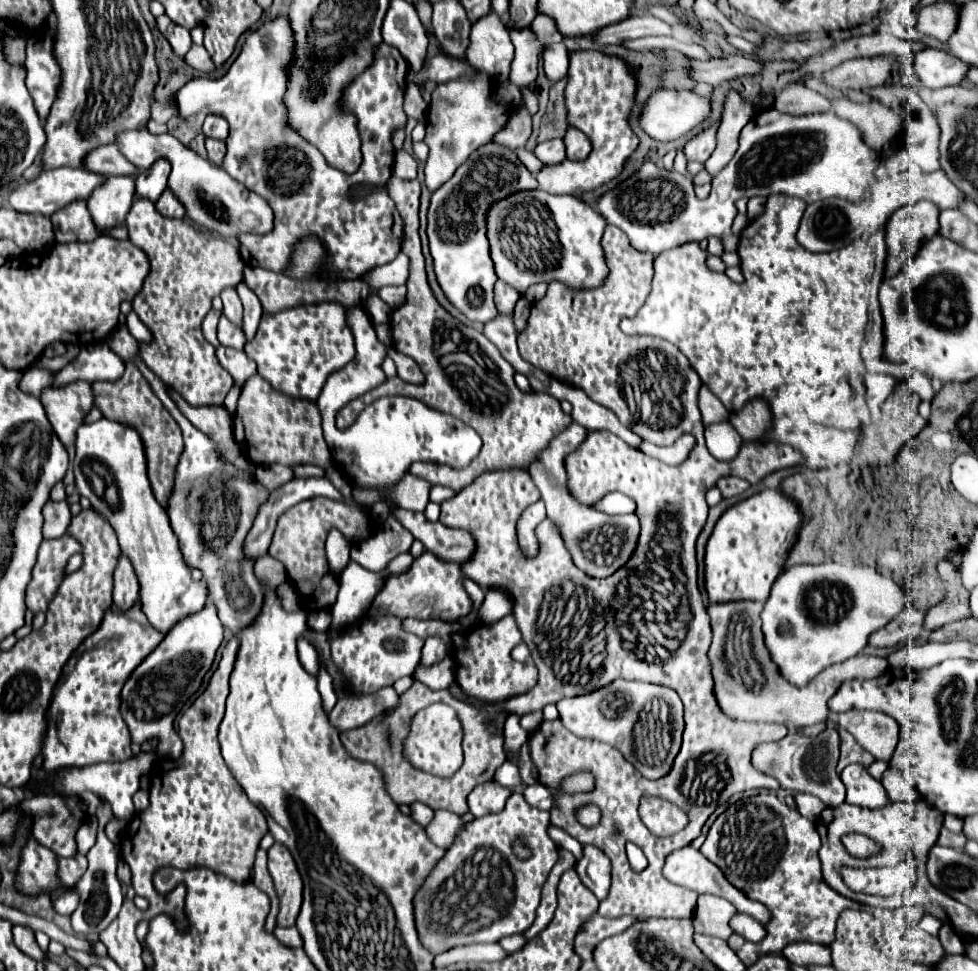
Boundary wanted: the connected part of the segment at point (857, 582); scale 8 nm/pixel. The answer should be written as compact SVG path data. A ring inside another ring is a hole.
M796 565L774 581L770 597L764 603L760 613L764 643L780 675L794 687L804 687L826 667L862 651L868 635L908 605L910 599L900 585L880 573L862 573L860 565ZM806 595L810 595L812 603L806 601Z

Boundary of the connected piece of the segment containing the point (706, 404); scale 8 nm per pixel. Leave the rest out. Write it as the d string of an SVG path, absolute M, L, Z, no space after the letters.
M703 385L698 393L698 404L705 426L729 419L729 412L721 401L712 394L707 386Z

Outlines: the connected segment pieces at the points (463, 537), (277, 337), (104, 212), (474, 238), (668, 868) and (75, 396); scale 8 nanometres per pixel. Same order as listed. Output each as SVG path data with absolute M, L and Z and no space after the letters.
M398 509L396 517L402 521L402 525L418 539L422 545L432 551L442 561L454 561L460 563L468 555L472 555L474 541L468 537L468 533L460 529L450 529L442 525L440 521L432 523L426 519L424 513L414 513L406 509Z
M322 304L300 305L300 307L292 307L292 309L286 309L276 315L264 317L260 321L256 337L250 343L246 343L244 351L258 365L258 375L264 377L272 385L272 389L276 389L288 397L304 399L304 401L316 401L326 383L326 377L332 371L338 371L340 367L350 363L356 353L352 333L346 325L346 309L342 305Z
M108 177L88 199L88 211L98 231L124 225L134 199L134 179Z
M486 143L476 149L468 161L456 169L452 179L448 179L430 199L428 241L434 259L434 273L446 299L470 321L488 323L498 317L492 299L492 287L498 277L488 253L484 213L492 201L534 187L534 175L520 163L512 149L498 143Z
M688 845L688 847L682 847L682 849L678 849L678 851L674 851L674 853L668 855L666 865L664 865L664 877L666 877L668 881L672 881L672 883L676 883L676 885L682 885L682 887L686 887L686 889L692 889L692 891L696 891L696 893L712 893L712 895L724 897L724 899L728 899L732 905L736 905L736 909L738 909L740 913L746 913L746 915L754 917L754 919L760 921L762 925L768 925L770 919L772 919L772 913L768 911L766 905L762 905L760 901L748 899L740 889L736 889L736 887L724 877L724 873L722 873L712 861L708 861L698 849L690 847L690 845Z
M72 383L70 387L46 387L40 395L40 401L60 441L66 447L72 445L76 429L82 425L82 417L92 407L90 385Z

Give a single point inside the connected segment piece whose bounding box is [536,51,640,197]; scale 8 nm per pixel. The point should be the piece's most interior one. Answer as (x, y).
(601, 90)

